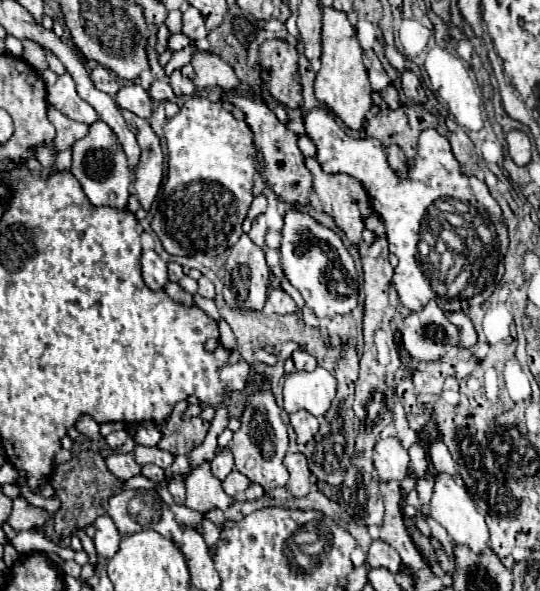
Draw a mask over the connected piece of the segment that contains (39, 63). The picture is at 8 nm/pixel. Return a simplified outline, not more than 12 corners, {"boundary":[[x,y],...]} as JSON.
{"boundary":[[23,41],[23,59],[37,71],[47,69],[43,49],[37,43]]}

